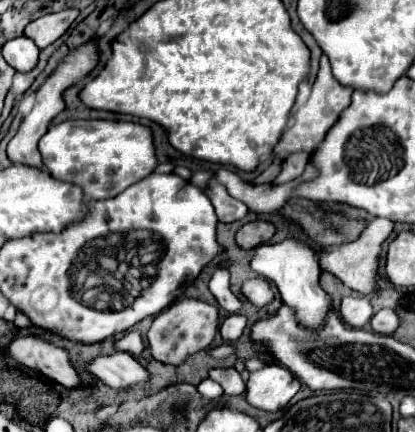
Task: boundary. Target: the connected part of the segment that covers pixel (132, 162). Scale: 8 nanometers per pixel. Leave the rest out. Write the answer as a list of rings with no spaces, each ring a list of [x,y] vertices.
[[[95,119],[63,121],[59,125],[51,125],[39,141],[39,151],[47,171],[55,179],[81,185],[85,197],[91,201],[117,197],[127,187],[149,177],[159,165],[153,131],[145,125],[123,121]]]

